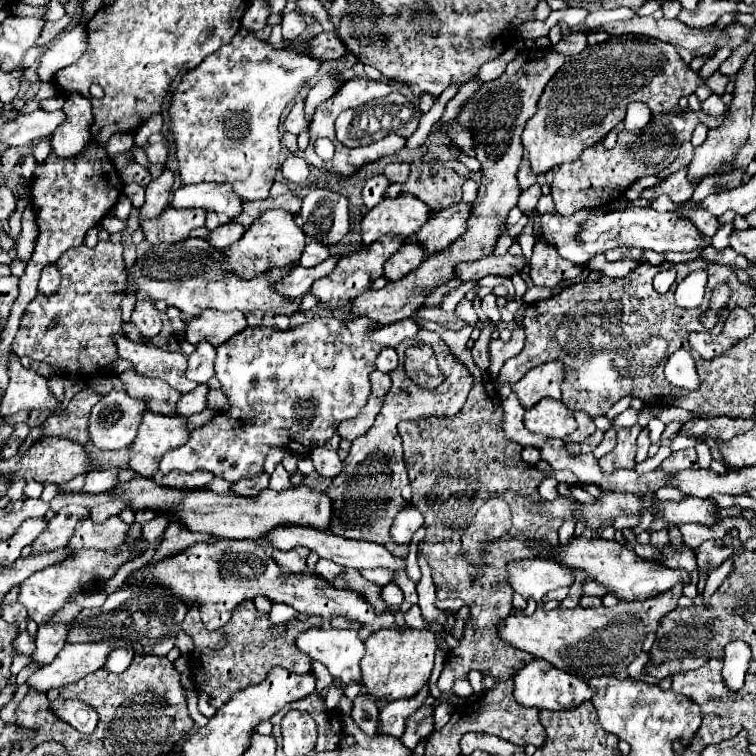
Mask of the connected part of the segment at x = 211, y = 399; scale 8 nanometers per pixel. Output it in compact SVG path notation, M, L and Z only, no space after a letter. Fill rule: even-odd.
M210 389L207 397L208 408L212 410L227 411L230 408L227 397L221 389Z

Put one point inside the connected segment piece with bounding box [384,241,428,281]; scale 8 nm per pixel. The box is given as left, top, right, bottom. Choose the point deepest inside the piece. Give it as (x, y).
(411, 255)

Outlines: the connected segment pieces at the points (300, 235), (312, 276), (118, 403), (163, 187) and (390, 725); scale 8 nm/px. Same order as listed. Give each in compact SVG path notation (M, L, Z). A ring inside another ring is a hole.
M272 209L272 211L266 211L260 219L256 219L242 235L240 241L224 249L224 255L228 257L228 261L224 263L224 269L240 275L242 279L250 279L254 275L268 271L270 267L286 267L296 263L304 247L306 247L306 235L296 223L296 217L288 211Z
M330 255L324 263L316 265L314 269L296 265L296 267L292 269L292 273L280 281L278 291L282 291L283 297L292 300L302 298L308 291L310 291L312 284L318 277L324 277L326 273L330 273L330 271L334 269L336 261L338 261L338 257L336 257L336 255Z
M110 391L94 405L90 413L90 443L100 451L128 447L136 435L142 411L146 411L146 407L140 399L132 399L124 391Z
M164 169L160 177L146 187L146 201L140 209L140 219L158 217L158 213L166 209L166 203L170 203L172 185L174 185L174 173L170 169Z
M424 685L414 697L410 699L396 699L392 703L388 703L382 711L380 711L380 725L378 725L378 733L380 735L394 735L394 737L400 737L404 727L406 727L406 721L410 715L414 715L426 701L426 697L430 695L430 687Z

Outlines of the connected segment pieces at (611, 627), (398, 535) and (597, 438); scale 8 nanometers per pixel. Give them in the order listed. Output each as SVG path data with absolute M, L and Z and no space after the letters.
M682 585L658 593L646 601L618 603L614 607L596 609L536 609L532 615L508 615L502 621L500 635L514 647L528 651L534 657L542 657L554 667L578 675L584 679L598 675L626 677L626 667L642 653L642 641L648 633L654 633L660 619L676 609L682 595Z
M410 507L404 509L402 513L398 513L398 517L394 519L392 527L390 527L390 537L394 543L400 545L408 545L412 541L412 535L418 531L418 527L422 525L422 515L418 509Z
M594 431L590 437L586 437L580 443L566 443L566 449L570 453L590 453L602 441L602 437L604 437L604 431Z

